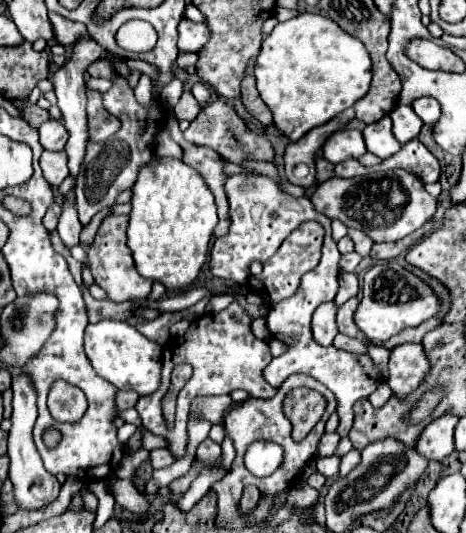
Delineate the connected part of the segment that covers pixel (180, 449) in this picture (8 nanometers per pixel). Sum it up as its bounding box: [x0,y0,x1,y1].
[137,302,277,460]

